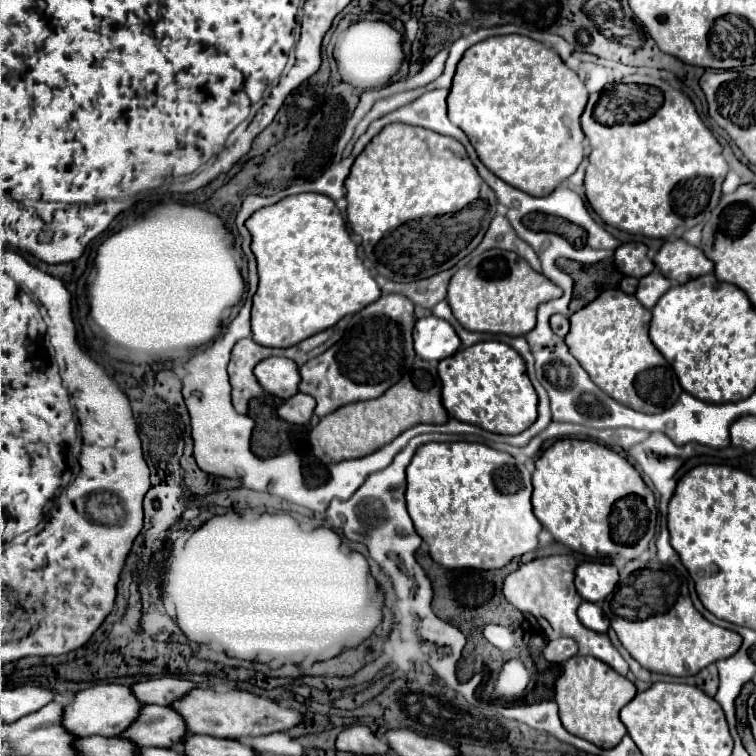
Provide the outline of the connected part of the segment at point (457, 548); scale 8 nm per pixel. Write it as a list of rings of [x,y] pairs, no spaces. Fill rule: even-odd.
[[[429,442],[423,444],[407,466],[407,510],[417,534],[429,548],[429,556],[443,568],[497,570],[509,560],[529,554],[537,548],[537,536],[543,530],[531,510],[531,474],[511,454],[493,450],[475,442]]]

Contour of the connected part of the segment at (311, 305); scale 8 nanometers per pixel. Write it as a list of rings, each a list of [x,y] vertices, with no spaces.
[[[297,194],[297,196],[287,196],[281,202],[261,208],[257,210],[249,220],[247,220],[247,228],[253,236],[251,242],[251,250],[257,256],[257,268],[259,268],[259,290],[253,296],[253,312],[251,312],[251,332],[253,332],[253,340],[261,346],[273,346],[273,348],[289,348],[293,344],[299,344],[301,340],[309,338],[311,334],[317,334],[325,328],[331,328],[335,322],[339,322],[343,316],[347,314],[357,314],[361,308],[369,306],[373,300],[377,300],[381,296],[381,290],[375,282],[375,278],[369,274],[369,270],[363,266],[363,260],[357,256],[357,244],[351,240],[347,228],[345,228],[345,220],[341,218],[337,206],[333,204],[331,198],[323,196],[323,194]]]

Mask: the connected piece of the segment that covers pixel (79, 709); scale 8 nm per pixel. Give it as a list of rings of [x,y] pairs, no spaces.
[[[97,684],[87,690],[81,690],[75,696],[75,700],[65,706],[63,724],[71,734],[75,734],[79,738],[93,736],[93,734],[119,736],[121,732],[125,732],[125,728],[129,728],[129,724],[133,724],[133,720],[137,720],[141,706],[143,704],[137,700],[137,696],[133,696],[133,690],[129,686]]]

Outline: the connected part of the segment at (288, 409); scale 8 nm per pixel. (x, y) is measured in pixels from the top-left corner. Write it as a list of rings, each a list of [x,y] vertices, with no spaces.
[[[301,392],[295,394],[295,396],[291,396],[289,400],[285,400],[277,408],[277,414],[283,420],[291,422],[291,424],[307,424],[311,420],[313,412],[315,412],[315,400],[313,400],[313,396],[301,394]]]

